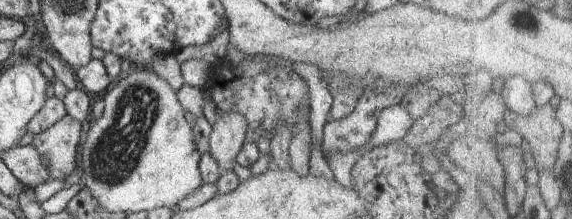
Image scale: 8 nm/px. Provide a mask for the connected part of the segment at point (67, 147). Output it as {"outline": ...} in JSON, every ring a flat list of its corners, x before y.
{"outline":[[70,115,62,117,46,131,34,134,31,145,39,155,48,157,48,167,51,179,66,178,74,173,78,164,76,147,82,137,82,125]]}

